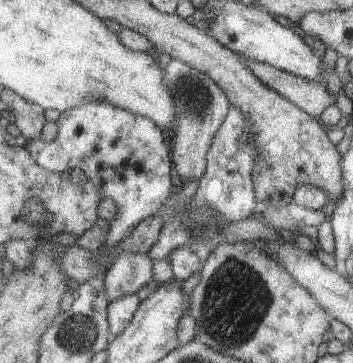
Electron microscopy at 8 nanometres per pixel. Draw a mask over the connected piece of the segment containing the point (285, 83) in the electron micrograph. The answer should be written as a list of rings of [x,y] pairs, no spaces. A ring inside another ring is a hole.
[[[246,58],[246,62],[264,85],[268,85],[318,120],[328,107],[336,105],[336,96],[327,91],[327,86],[322,81],[306,81],[254,59]]]

